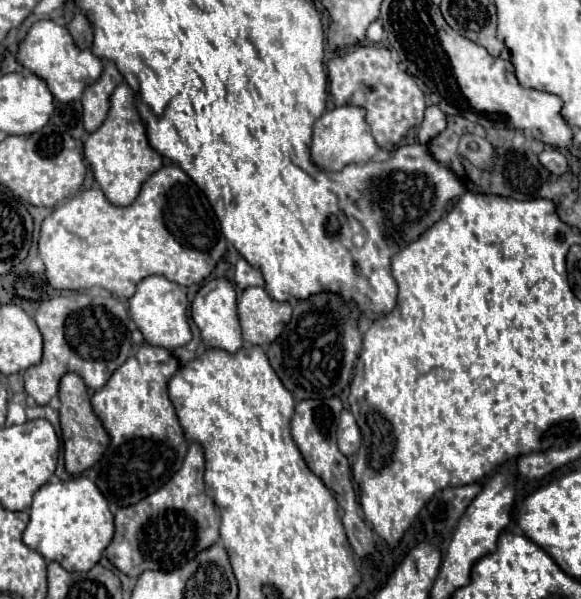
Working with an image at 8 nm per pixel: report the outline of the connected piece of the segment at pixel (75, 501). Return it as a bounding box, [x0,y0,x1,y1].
[23,477,115,571]

